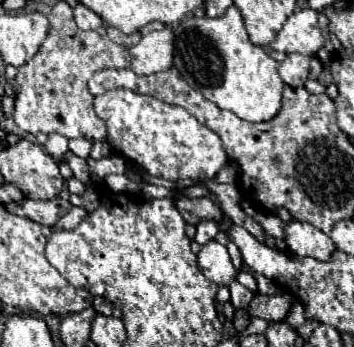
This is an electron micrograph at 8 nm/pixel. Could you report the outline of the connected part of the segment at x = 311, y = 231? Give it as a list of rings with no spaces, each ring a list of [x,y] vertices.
[[[288,222],[286,244],[294,256],[310,256],[328,262],[336,244],[332,238],[308,222]]]

